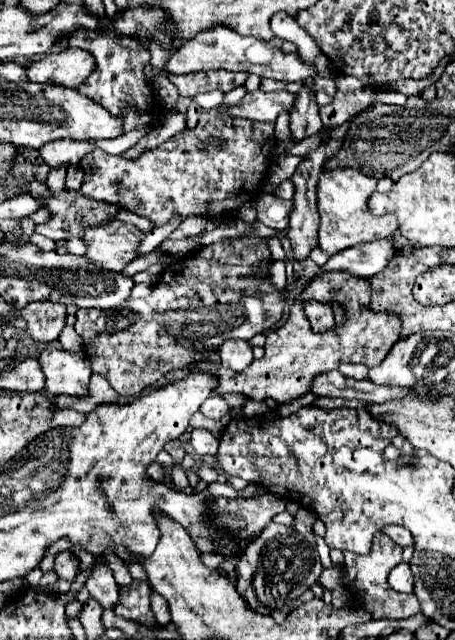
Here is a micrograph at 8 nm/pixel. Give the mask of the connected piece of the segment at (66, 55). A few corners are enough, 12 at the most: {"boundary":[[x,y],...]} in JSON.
{"boundary":[[84,49],[48,53],[28,79],[76,89],[94,71]]}

